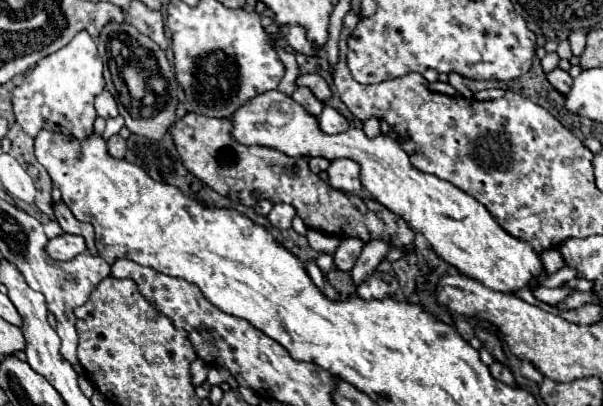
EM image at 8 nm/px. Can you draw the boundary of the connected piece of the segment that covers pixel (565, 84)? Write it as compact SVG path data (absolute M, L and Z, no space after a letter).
M554 69L554 71L550 71L550 73L546 73L546 77L548 77L548 81L552 83L552 87L556 89L556 91L560 91L562 95L568 95L568 91L572 89L572 83L574 83L574 79L572 79L572 75L568 73L568 71L564 71L564 69Z

